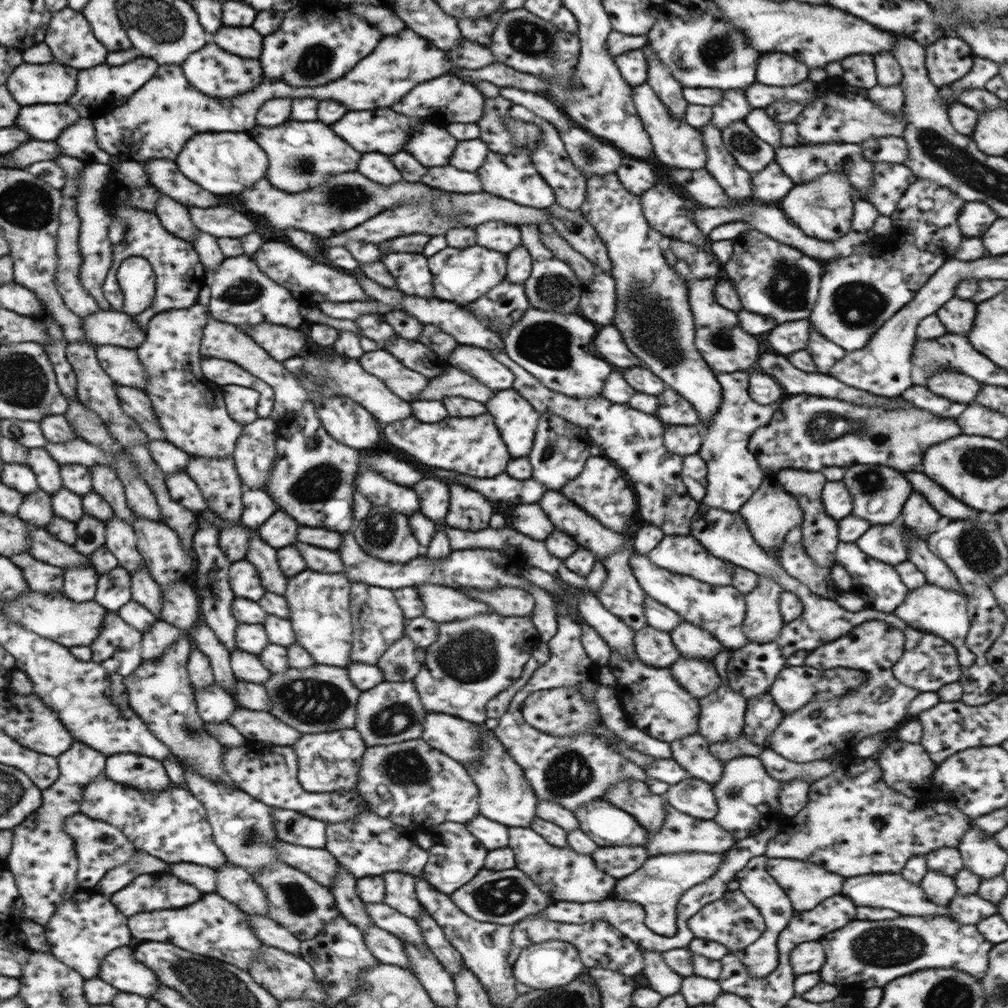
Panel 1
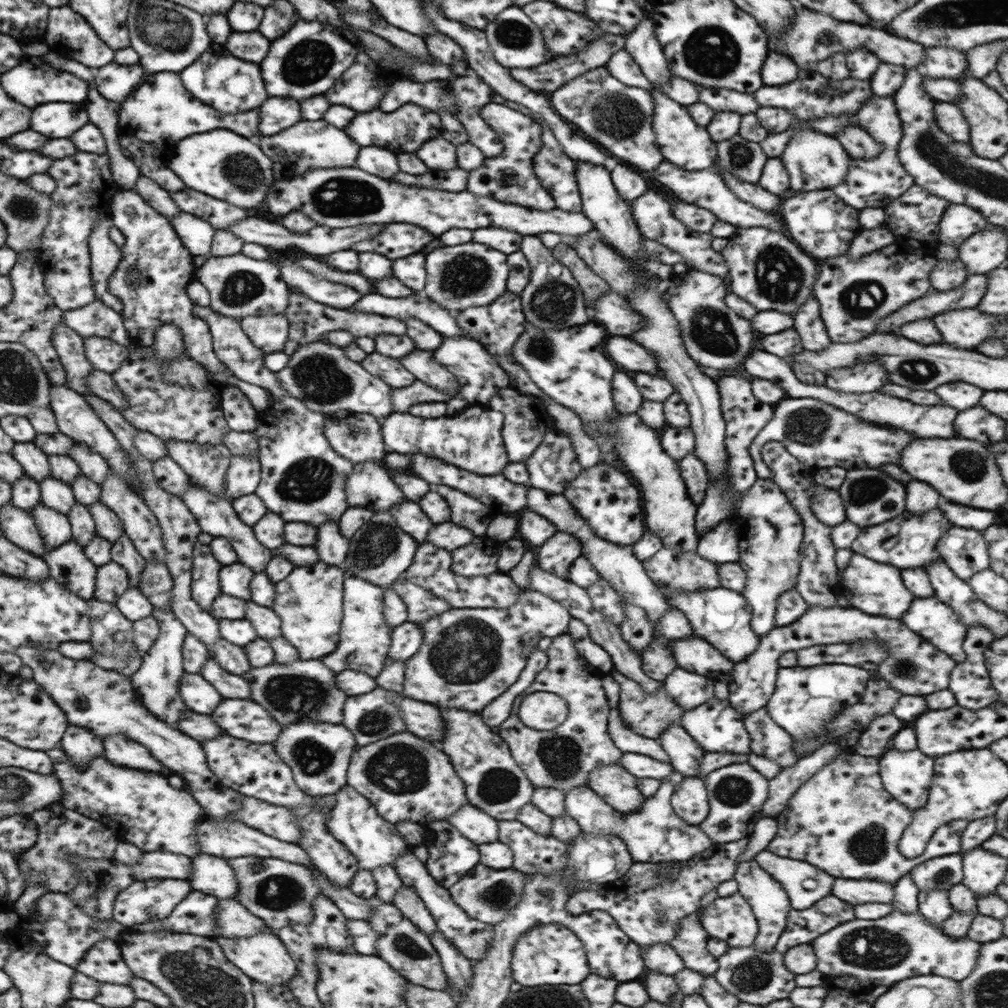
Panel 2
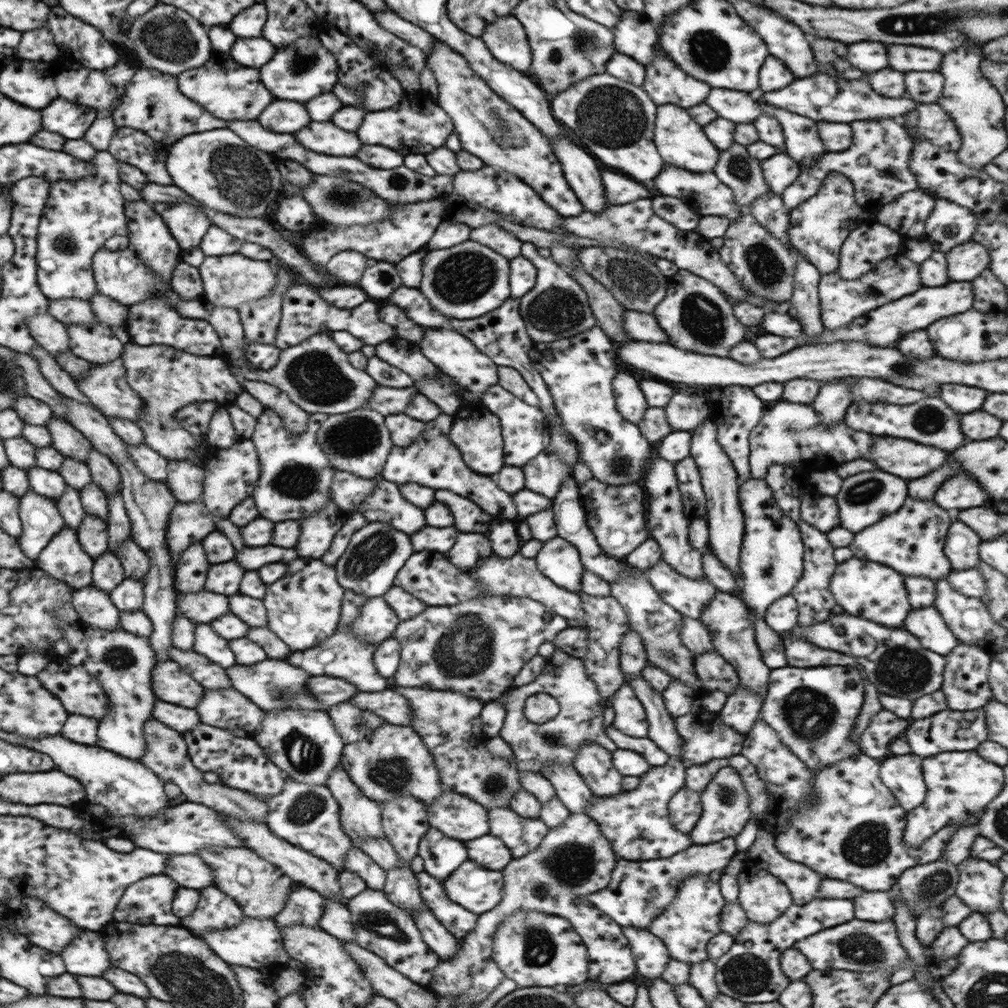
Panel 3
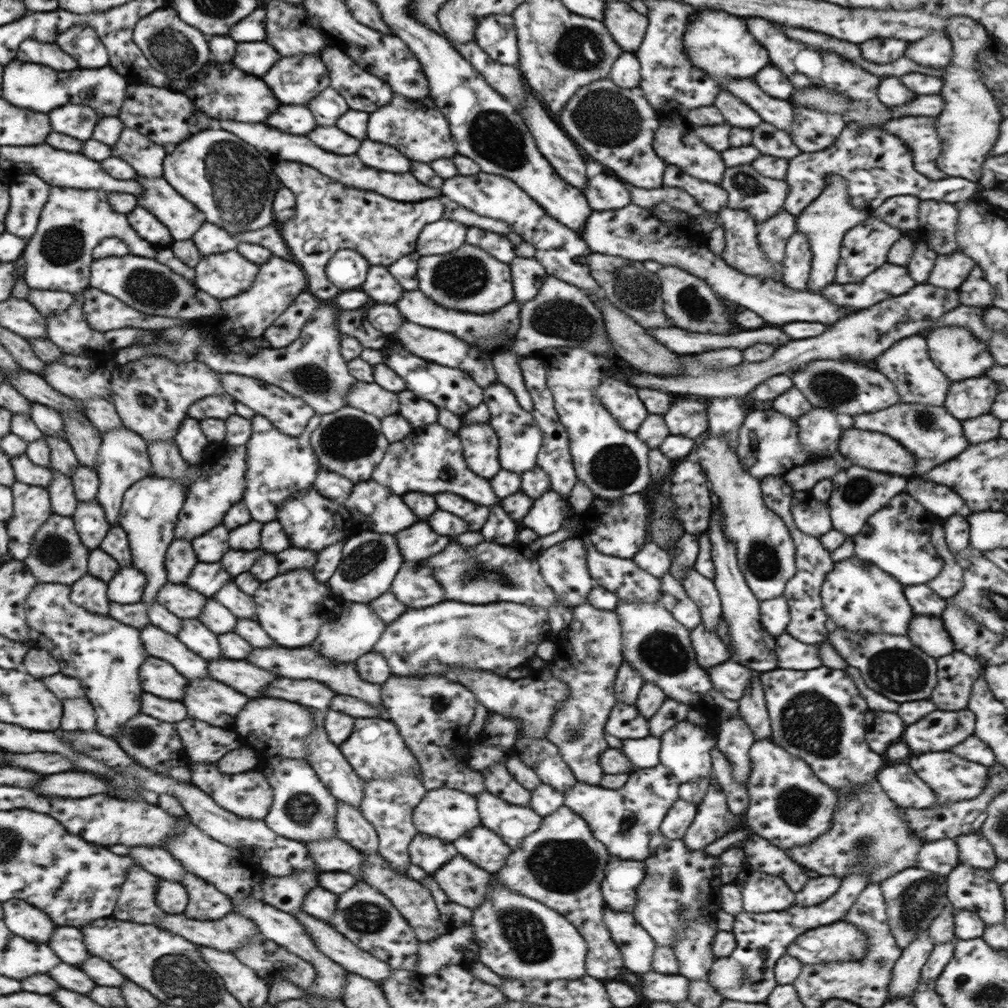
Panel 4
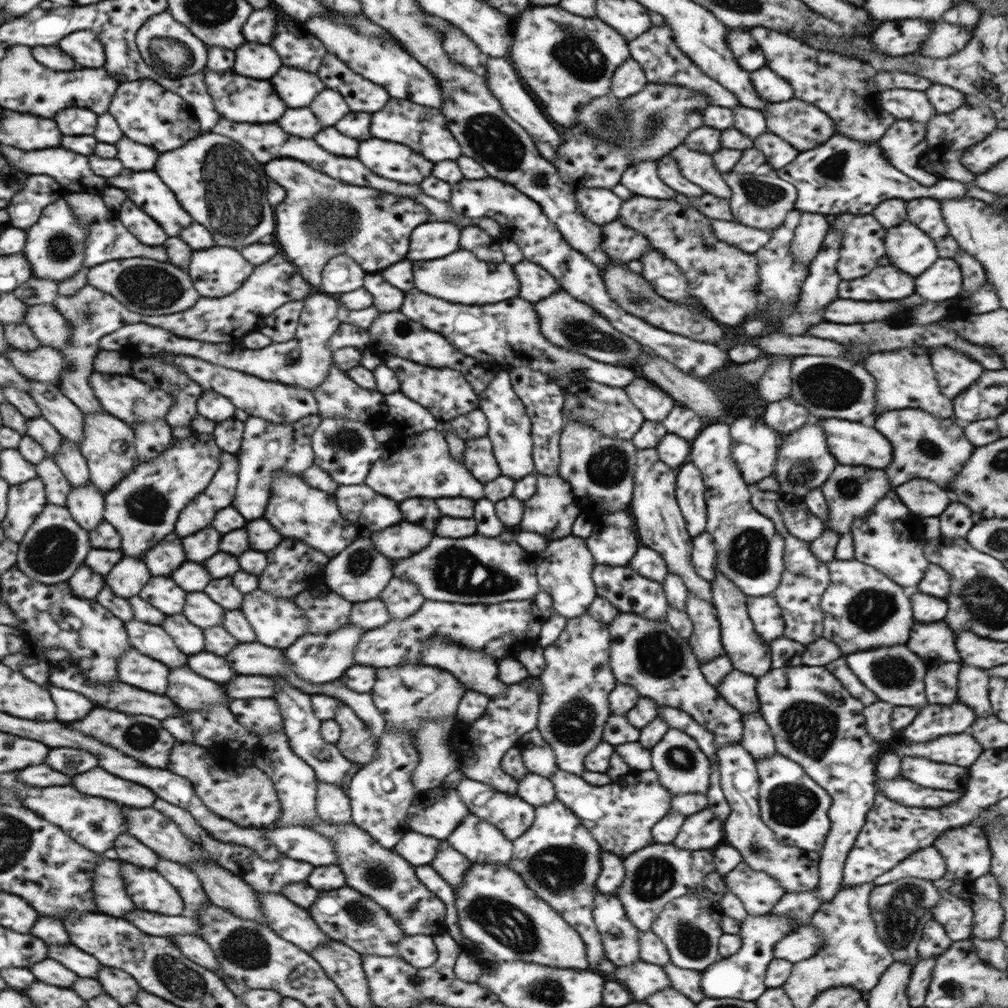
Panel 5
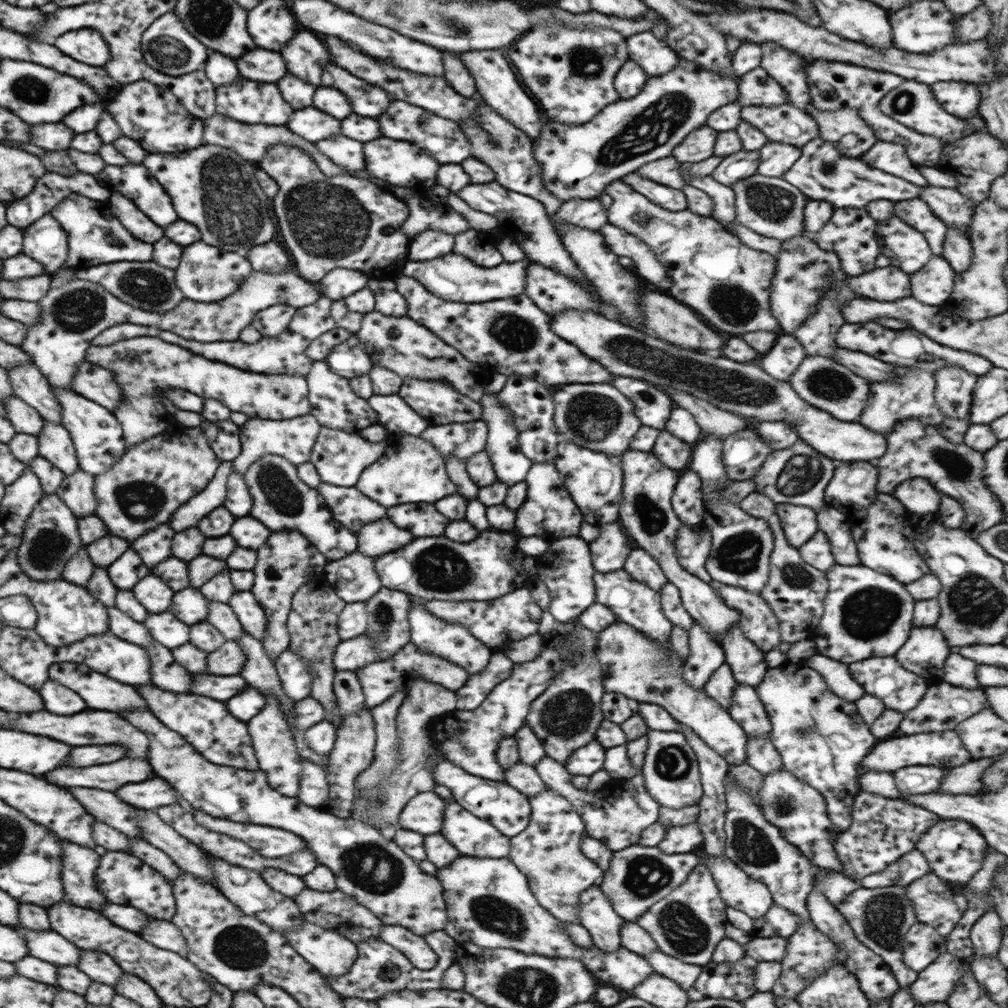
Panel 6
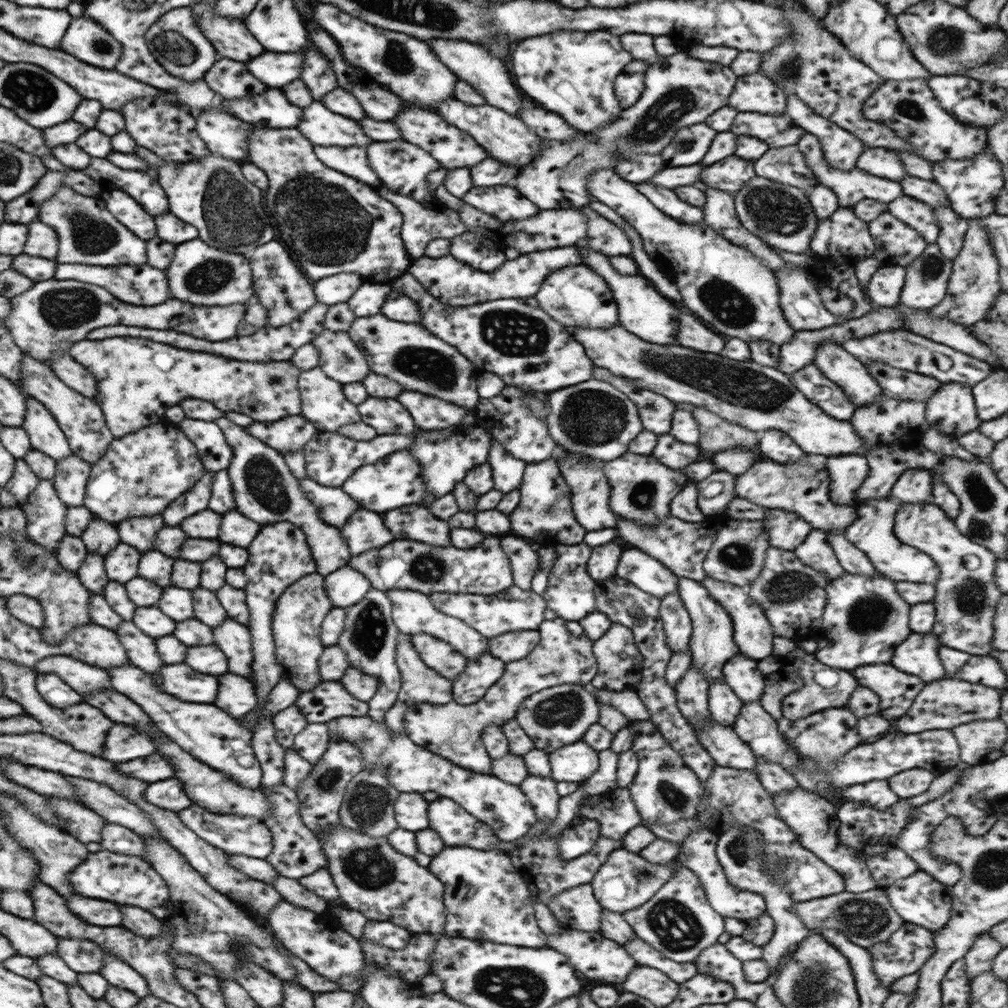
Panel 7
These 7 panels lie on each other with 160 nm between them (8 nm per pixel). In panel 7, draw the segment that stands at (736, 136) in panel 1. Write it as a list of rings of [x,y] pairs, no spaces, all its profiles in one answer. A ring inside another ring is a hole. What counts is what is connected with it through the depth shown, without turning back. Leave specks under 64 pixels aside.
[[[756,175],[734,195],[735,211],[742,226],[759,236],[769,247],[794,254],[804,254],[811,248],[819,220],[804,191]]]

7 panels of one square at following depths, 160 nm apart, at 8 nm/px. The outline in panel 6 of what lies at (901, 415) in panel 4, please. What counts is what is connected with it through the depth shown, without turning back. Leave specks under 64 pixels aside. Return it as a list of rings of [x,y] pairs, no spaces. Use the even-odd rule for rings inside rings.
[[[909,418],[896,423],[894,430],[885,436],[887,448],[882,458],[874,462],[880,472],[876,490],[878,493],[892,494],[902,480],[925,478],[938,493],[954,498],[964,508],[966,518],[961,530],[975,541],[982,531],[1002,523],[1004,510],[998,496],[994,496],[984,486],[985,460],[983,453],[970,448],[966,443],[950,442],[941,434],[937,425],[924,426],[919,420]]]

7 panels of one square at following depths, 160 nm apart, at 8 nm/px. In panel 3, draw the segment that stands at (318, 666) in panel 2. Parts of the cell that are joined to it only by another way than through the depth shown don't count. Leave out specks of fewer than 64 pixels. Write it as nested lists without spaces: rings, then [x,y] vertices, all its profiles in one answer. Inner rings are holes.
[[[266,659],[255,665],[241,665],[236,663],[234,666],[225,669],[231,686],[238,692],[247,696],[254,704],[262,710],[282,709],[310,709],[328,710],[323,704],[307,690],[305,682],[311,677],[303,668],[296,668],[288,664],[285,660]]]

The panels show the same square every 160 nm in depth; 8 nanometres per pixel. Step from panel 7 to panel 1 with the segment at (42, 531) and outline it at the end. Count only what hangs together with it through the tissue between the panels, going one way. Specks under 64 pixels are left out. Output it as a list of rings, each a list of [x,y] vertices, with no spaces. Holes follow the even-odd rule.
[[[92,568],[64,569],[64,580],[62,592],[74,602],[94,600],[99,575]]]

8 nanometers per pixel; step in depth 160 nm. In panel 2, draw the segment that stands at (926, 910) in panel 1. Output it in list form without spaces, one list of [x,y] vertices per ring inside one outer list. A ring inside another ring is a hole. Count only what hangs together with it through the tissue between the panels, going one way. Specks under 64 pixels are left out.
[[[836,877],[832,894],[850,904],[881,902],[891,904],[894,898],[894,884],[880,880],[852,880]]]

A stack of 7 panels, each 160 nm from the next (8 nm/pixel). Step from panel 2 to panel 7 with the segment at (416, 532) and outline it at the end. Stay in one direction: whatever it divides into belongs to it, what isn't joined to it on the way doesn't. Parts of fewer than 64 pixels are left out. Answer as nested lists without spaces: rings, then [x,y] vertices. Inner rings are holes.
[[[308,477],[299,480],[302,493],[312,501],[312,505],[318,506],[320,519],[328,525],[340,529],[356,510],[362,508],[341,487],[324,487]]]

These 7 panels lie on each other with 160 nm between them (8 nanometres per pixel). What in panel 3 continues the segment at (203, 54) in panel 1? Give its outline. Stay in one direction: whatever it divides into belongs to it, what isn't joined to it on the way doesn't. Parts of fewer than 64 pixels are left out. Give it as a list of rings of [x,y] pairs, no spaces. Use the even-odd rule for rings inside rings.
[[[212,54],[212,58],[204,66],[181,73],[177,80],[178,88],[186,98],[202,104],[204,109],[222,120],[256,120],[262,110],[274,100],[274,96],[262,86],[260,72],[236,64],[230,56],[224,56],[220,60],[216,54]]]

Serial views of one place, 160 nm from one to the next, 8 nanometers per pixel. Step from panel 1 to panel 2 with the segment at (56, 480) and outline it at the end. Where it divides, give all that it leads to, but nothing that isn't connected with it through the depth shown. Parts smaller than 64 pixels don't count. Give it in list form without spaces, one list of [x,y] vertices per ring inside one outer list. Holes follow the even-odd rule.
[[[15,442],[11,455],[23,466],[25,474],[36,482],[51,476],[49,456],[33,442]]]

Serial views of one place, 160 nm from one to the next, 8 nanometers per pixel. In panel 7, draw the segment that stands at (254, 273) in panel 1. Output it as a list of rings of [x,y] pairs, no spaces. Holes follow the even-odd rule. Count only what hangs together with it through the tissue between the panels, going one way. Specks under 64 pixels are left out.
[[[200,238],[175,245],[172,262],[165,270],[172,298],[198,306],[230,306],[253,300],[253,274],[248,256],[218,250]]]

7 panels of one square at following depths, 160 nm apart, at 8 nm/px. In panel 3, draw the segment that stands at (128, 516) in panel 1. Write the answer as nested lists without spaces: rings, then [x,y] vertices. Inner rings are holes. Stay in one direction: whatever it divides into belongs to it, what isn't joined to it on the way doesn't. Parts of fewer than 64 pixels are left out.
[[[50,417],[46,426],[51,432],[52,446],[63,456],[71,456],[85,463],[92,448],[92,443],[70,423],[55,417]]]

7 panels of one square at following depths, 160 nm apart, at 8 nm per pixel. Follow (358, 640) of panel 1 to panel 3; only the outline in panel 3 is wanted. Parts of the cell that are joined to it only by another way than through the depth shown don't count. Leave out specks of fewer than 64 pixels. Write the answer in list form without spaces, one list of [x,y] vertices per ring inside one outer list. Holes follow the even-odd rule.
[[[346,590],[341,604],[341,620],[339,628],[332,634],[332,637],[322,641],[318,646],[299,651],[292,651],[285,661],[296,668],[303,668],[311,676],[332,676],[343,678],[346,682],[359,688],[359,692],[382,692],[388,688],[387,680],[378,674],[374,666],[372,656],[378,644],[368,644],[359,640],[352,633],[352,622],[360,616],[360,607],[368,600],[363,594],[356,594]]]

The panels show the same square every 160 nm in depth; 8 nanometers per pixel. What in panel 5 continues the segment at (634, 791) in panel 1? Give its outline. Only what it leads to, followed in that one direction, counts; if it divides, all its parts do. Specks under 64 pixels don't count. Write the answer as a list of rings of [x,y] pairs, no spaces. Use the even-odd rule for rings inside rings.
[[[585,612],[580,617],[568,619],[566,628],[558,639],[543,648],[546,666],[538,676],[544,692],[539,696],[537,729],[552,747],[559,769],[578,776],[586,772],[584,764],[587,754],[603,741],[603,726],[611,715],[609,694],[617,682],[609,665],[609,646],[610,624],[592,619],[590,614]]]

